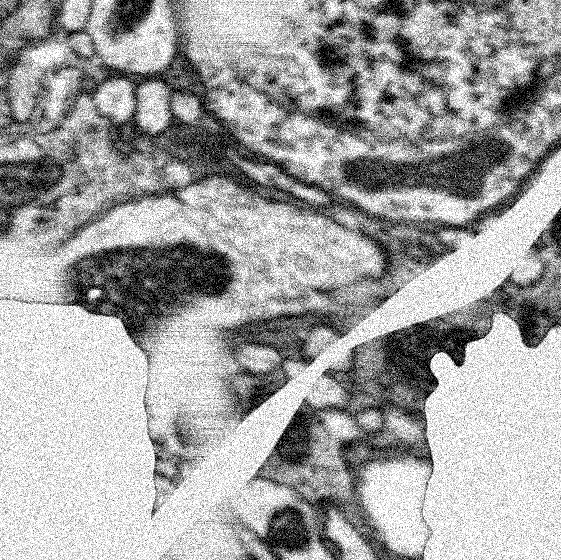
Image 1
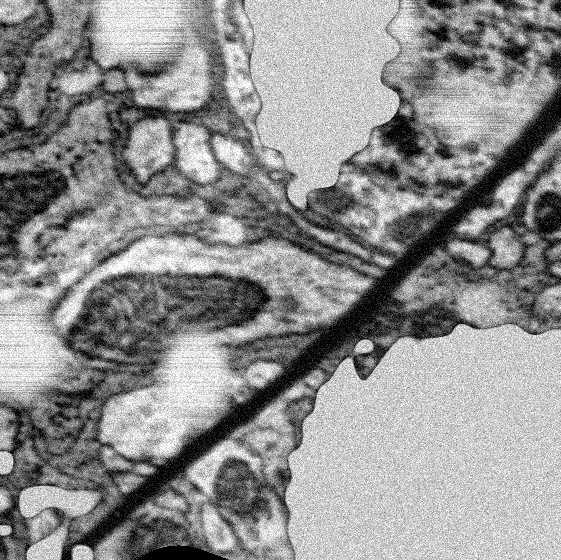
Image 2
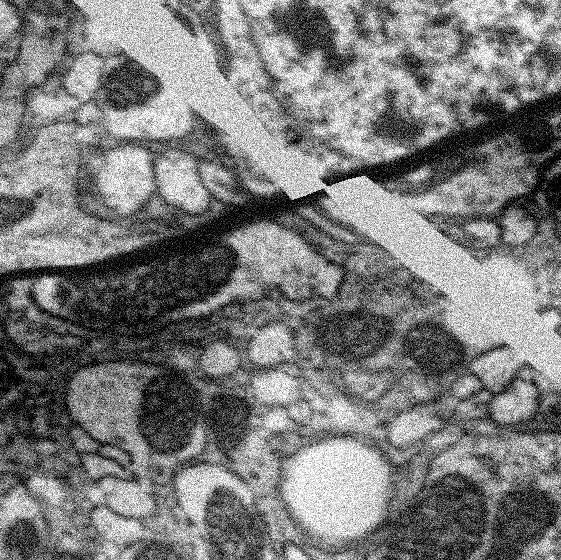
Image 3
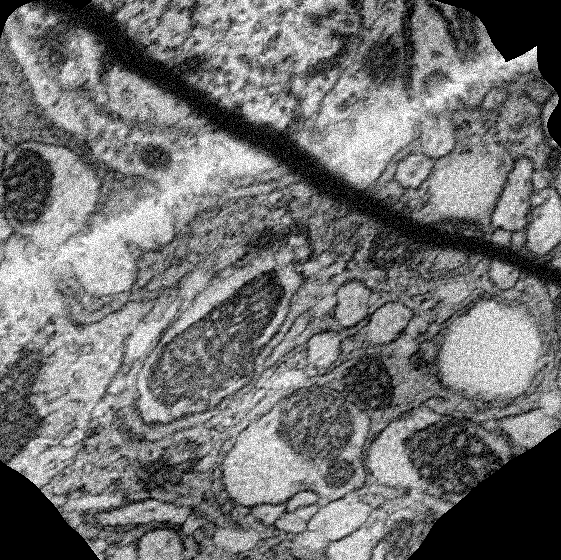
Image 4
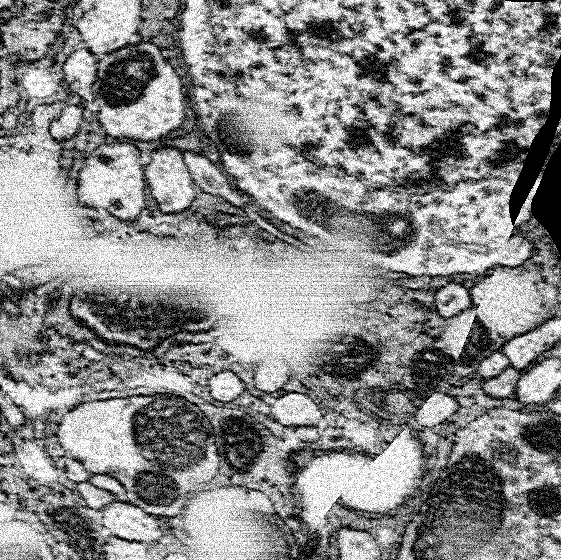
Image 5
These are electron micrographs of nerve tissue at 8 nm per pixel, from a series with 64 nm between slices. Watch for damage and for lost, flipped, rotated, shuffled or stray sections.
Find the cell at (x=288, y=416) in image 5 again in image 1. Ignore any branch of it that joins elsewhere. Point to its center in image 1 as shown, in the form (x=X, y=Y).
(x=316, y=391)

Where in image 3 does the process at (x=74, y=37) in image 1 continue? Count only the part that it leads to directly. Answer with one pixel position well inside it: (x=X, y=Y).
(x=89, y=113)

